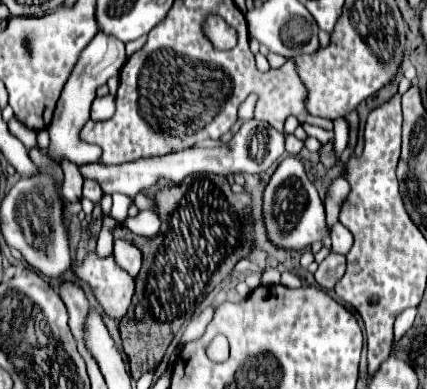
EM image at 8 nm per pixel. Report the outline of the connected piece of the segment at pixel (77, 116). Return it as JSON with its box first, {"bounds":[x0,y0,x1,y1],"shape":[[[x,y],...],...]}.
{"bounds":[46,33,126,165],"shape":[[[96,33],[96,39],[92,39],[92,43],[88,43],[88,47],[82,51],[76,67],[72,69],[70,79],[66,81],[66,85],[62,89],[52,123],[48,125],[50,145],[48,145],[46,155],[48,155],[48,159],[56,161],[56,165],[62,165],[64,159],[78,163],[78,165],[88,165],[100,157],[100,153],[102,153],[100,147],[96,147],[92,143],[84,143],[84,139],[80,137],[80,131],[82,131],[84,123],[90,119],[90,105],[96,97],[96,87],[104,85],[110,77],[118,75],[124,63],[126,63],[124,43],[120,39],[114,39],[112,35]]]}

